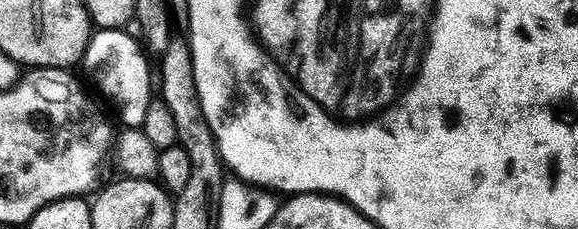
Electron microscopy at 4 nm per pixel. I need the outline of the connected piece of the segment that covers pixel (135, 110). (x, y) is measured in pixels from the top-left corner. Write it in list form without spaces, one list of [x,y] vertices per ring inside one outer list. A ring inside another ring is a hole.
[[[96,29],[88,41],[82,62],[82,69],[100,88],[101,95],[116,101],[119,124],[124,127],[139,127],[146,115],[146,107],[154,97],[154,75],[148,71],[149,58],[141,42],[137,41],[124,29]]]

